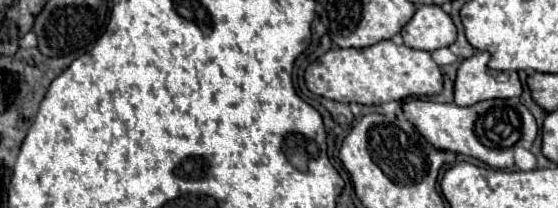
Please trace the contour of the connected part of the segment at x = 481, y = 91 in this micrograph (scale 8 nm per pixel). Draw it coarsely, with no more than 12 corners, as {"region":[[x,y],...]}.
{"region":[[489,53],[461,63],[457,105],[523,93],[515,71],[493,71]]}

